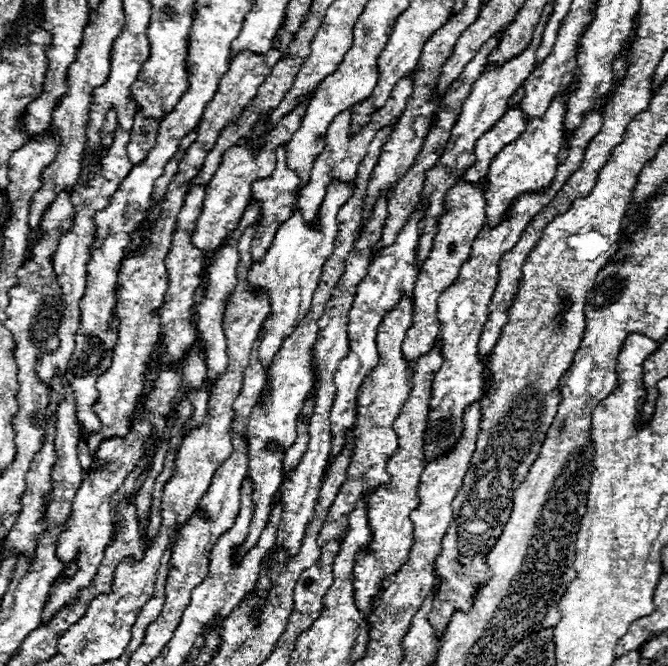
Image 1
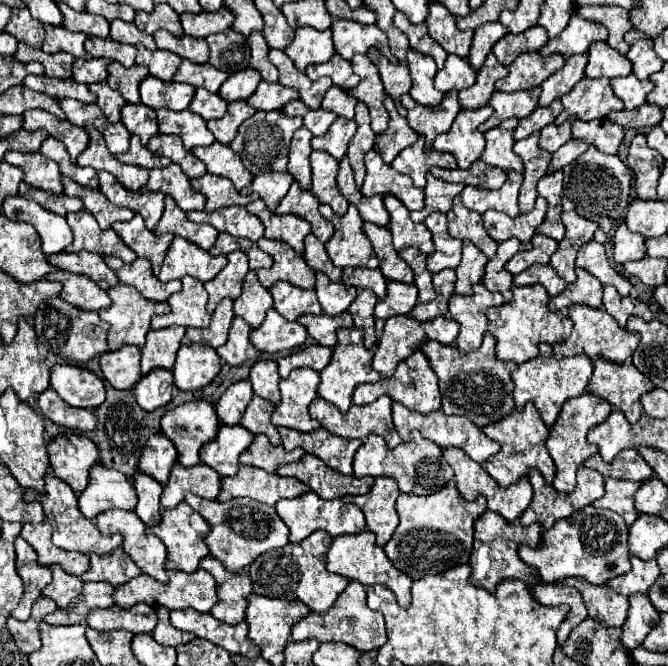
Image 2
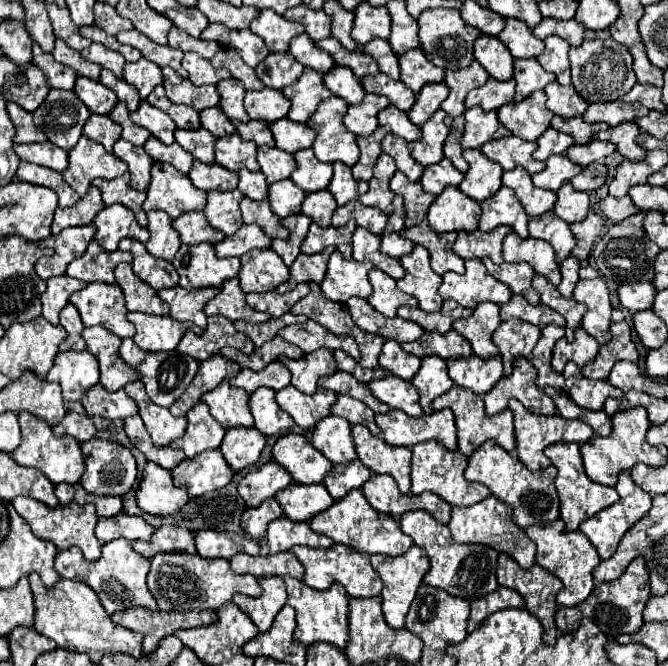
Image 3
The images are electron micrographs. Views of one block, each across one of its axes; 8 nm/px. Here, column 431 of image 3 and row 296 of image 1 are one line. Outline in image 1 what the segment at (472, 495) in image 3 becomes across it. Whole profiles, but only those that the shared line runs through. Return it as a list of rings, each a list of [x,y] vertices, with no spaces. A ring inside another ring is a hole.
[[[598,110],[588,112],[588,116],[584,116],[584,124],[580,124],[580,128],[572,134],[568,158],[564,160],[564,164],[558,164],[556,168],[556,180],[552,182],[552,186],[546,192],[520,196],[518,200],[514,200],[512,214],[508,220],[500,222],[496,228],[486,226],[472,246],[470,260],[464,262],[464,268],[460,268],[460,276],[456,278],[456,284],[452,284],[452,288],[448,288],[440,296],[438,320],[440,320],[440,354],[442,354],[444,364],[436,372],[434,384],[432,384],[432,396],[428,404],[430,410],[428,410],[426,432],[424,432],[424,464],[434,462],[438,456],[444,456],[458,444],[464,430],[464,410],[468,408],[468,404],[480,400],[482,396],[482,362],[478,360],[478,340],[490,314],[488,306],[490,306],[492,292],[498,284],[498,262],[502,254],[510,252],[516,246],[516,242],[524,234],[534,214],[538,214],[552,200],[554,192],[558,192],[566,184],[568,176],[580,166],[584,148],[600,132],[600,126],[602,126],[602,116]]]

